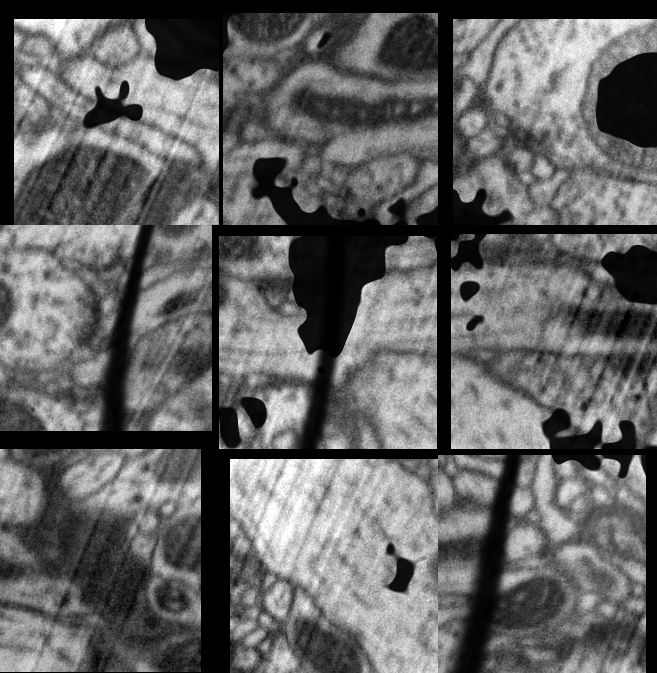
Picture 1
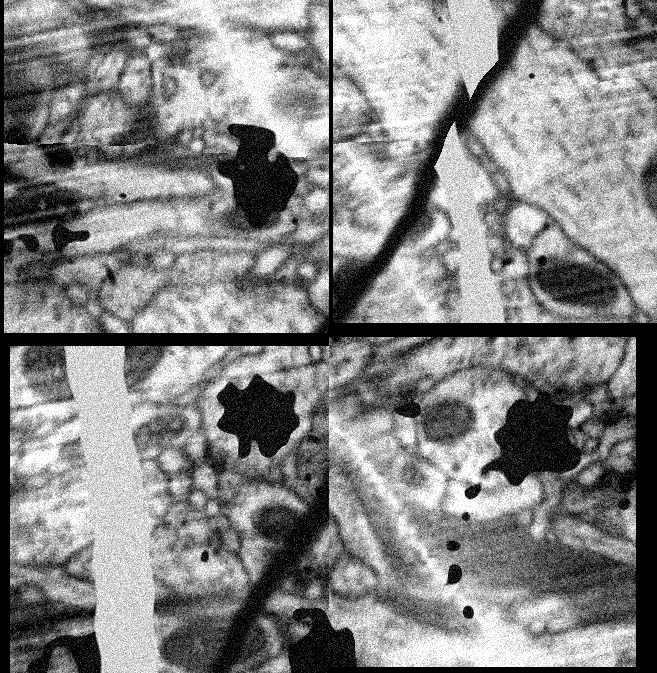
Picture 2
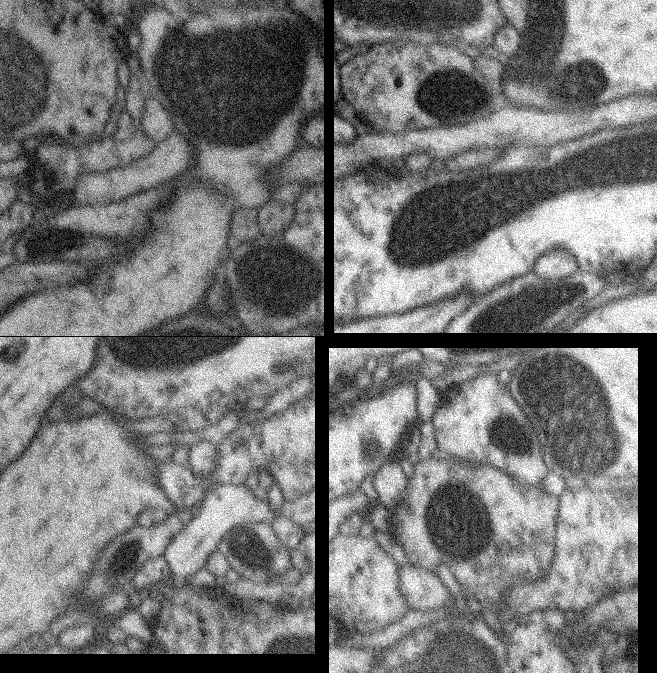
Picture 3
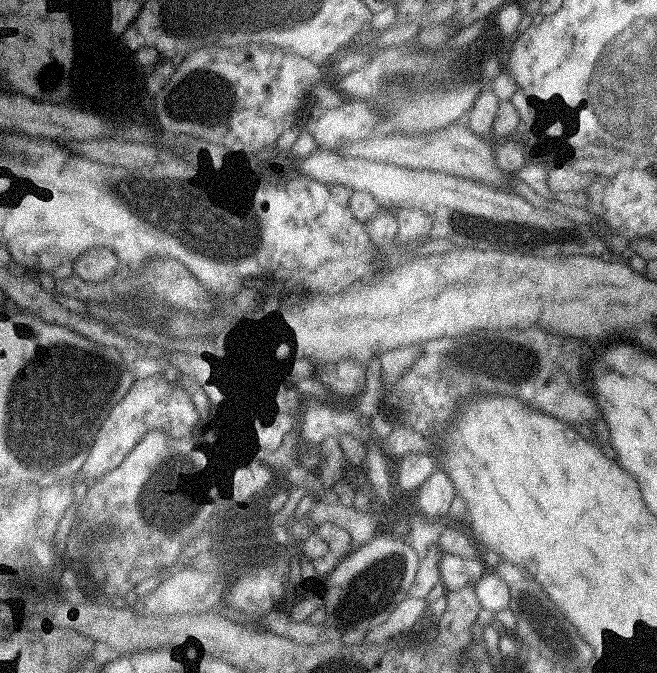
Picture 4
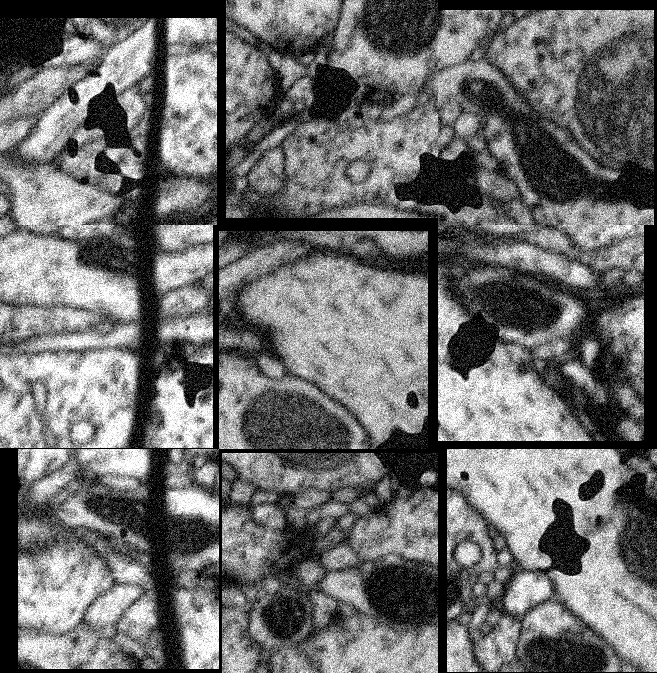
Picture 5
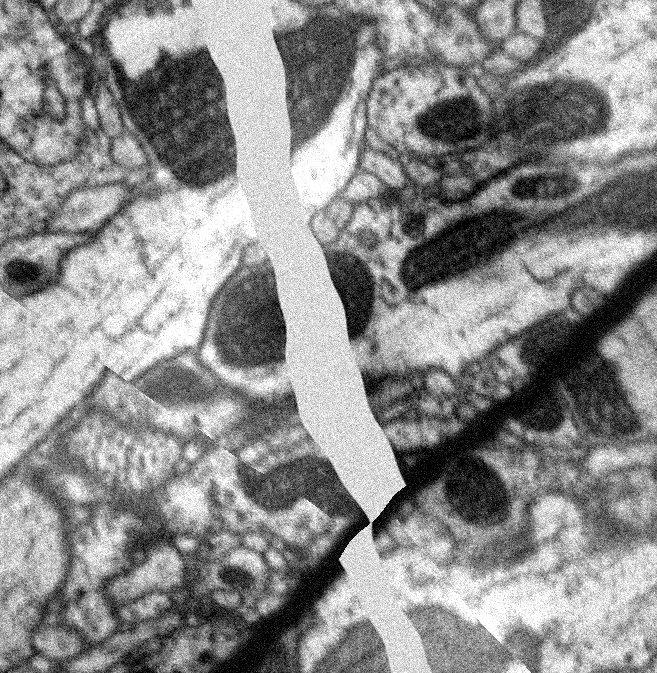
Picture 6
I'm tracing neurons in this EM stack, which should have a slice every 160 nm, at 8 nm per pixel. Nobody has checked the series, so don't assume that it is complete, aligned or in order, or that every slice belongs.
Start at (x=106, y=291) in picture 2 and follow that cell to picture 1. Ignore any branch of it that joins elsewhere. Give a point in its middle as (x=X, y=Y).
(x=385, y=178)

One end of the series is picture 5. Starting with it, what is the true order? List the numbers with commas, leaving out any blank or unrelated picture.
5, 2, 1, 4, 3, 6

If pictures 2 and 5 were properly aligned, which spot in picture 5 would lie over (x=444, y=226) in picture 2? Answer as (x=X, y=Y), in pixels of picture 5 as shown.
(x=457, y=593)

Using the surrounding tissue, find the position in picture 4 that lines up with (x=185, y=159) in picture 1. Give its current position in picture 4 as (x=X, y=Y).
(x=157, y=362)

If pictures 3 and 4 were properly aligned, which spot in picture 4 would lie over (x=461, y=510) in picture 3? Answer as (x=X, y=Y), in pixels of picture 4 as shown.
(x=175, y=499)

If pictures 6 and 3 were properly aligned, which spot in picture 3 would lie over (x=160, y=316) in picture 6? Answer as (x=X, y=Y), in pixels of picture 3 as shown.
(x=164, y=288)

